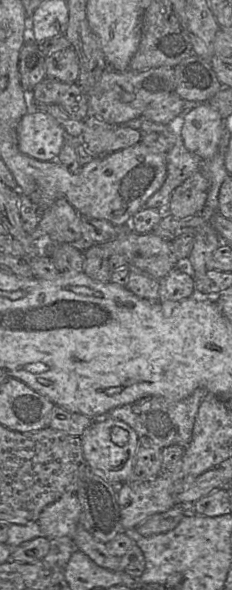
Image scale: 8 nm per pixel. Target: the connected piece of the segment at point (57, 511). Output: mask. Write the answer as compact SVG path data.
M67 491L57 501L45 507L37 523L48 540L63 536L72 539L80 525L81 505L76 493Z

